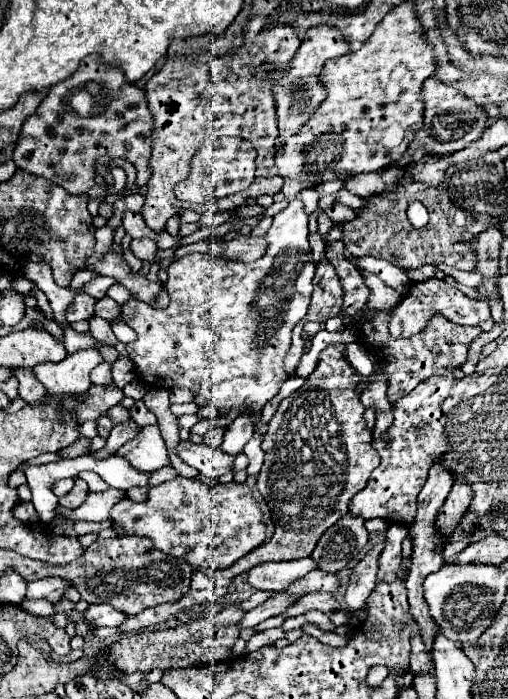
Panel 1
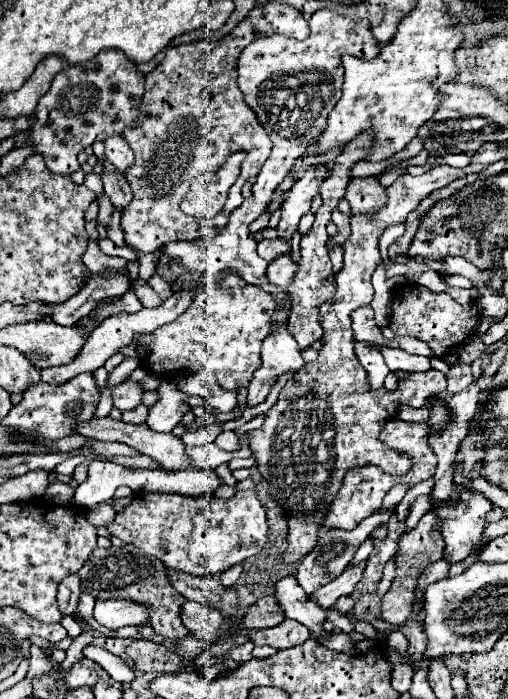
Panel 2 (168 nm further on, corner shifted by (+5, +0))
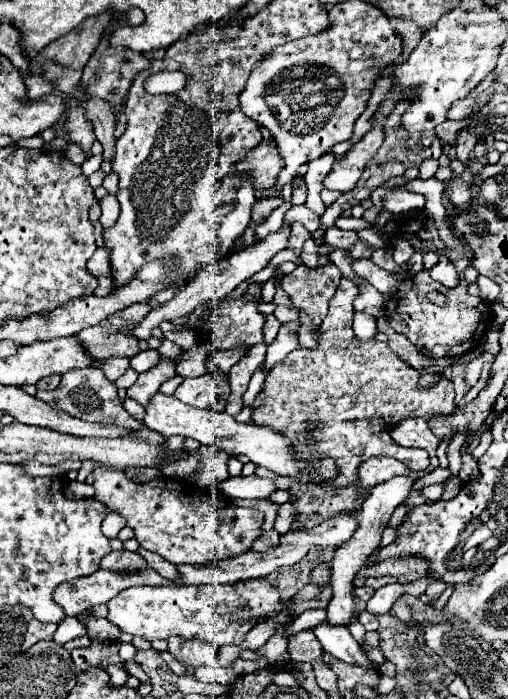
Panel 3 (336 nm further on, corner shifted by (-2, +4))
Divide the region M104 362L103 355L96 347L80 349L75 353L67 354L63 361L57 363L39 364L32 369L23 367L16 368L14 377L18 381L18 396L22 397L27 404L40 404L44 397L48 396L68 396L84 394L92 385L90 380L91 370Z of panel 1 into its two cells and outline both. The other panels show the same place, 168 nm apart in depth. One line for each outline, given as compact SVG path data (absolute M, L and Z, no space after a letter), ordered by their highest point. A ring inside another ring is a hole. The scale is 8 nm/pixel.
M96 347L80 349L67 354L63 361L44 363L33 367L34 376L45 386L48 396L84 394L92 385L91 370L104 362L103 355Z
M16 368L14 377L18 381L18 396L27 404L40 404L47 396L45 386L34 376L32 369Z

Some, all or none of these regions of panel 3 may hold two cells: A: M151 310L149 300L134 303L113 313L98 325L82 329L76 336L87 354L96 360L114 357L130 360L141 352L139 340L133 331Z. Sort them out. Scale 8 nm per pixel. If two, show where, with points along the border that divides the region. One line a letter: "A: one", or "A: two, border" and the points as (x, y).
A: one

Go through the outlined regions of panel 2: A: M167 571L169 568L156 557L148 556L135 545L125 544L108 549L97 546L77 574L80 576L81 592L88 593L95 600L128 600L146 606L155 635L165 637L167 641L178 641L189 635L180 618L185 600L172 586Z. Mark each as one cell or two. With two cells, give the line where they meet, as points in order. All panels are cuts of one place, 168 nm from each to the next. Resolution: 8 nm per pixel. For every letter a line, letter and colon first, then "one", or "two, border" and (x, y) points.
A: one

